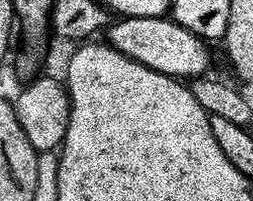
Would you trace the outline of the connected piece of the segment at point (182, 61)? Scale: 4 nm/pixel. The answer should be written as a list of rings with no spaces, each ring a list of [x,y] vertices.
[[[146,16],[119,18],[108,27],[106,36],[112,48],[136,62],[142,62],[150,70],[177,79],[203,76],[208,71],[210,55],[207,44],[171,18]]]

